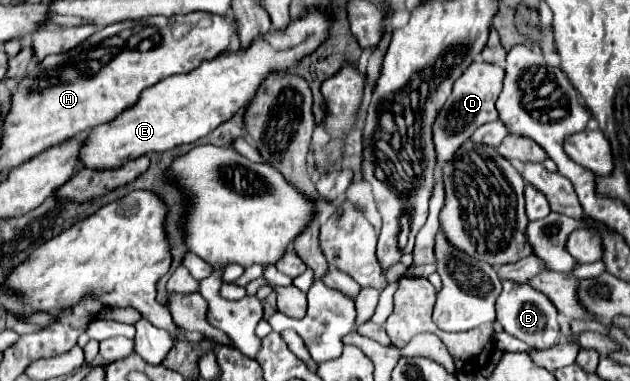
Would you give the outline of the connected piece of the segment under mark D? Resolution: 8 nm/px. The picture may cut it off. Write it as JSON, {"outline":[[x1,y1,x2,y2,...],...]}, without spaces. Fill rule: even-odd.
{"outline":[[472,62,468,70,456,80,454,92,450,94,448,102,444,104,442,112,438,114,434,122,434,146,436,146,438,160,442,162,450,160,454,152,472,136,472,132,478,126,498,118,494,102,500,94,502,82,504,82,504,68,496,64,488,64,488,62]]}

